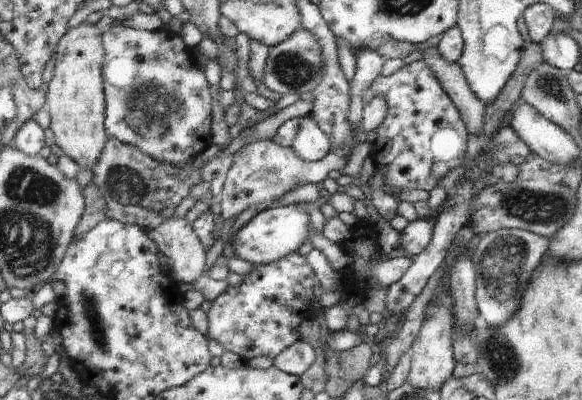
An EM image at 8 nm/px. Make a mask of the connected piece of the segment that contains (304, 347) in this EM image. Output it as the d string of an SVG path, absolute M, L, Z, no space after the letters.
M304 340L289 346L285 352L273 358L273 366L293 375L303 375L315 362L314 348Z

